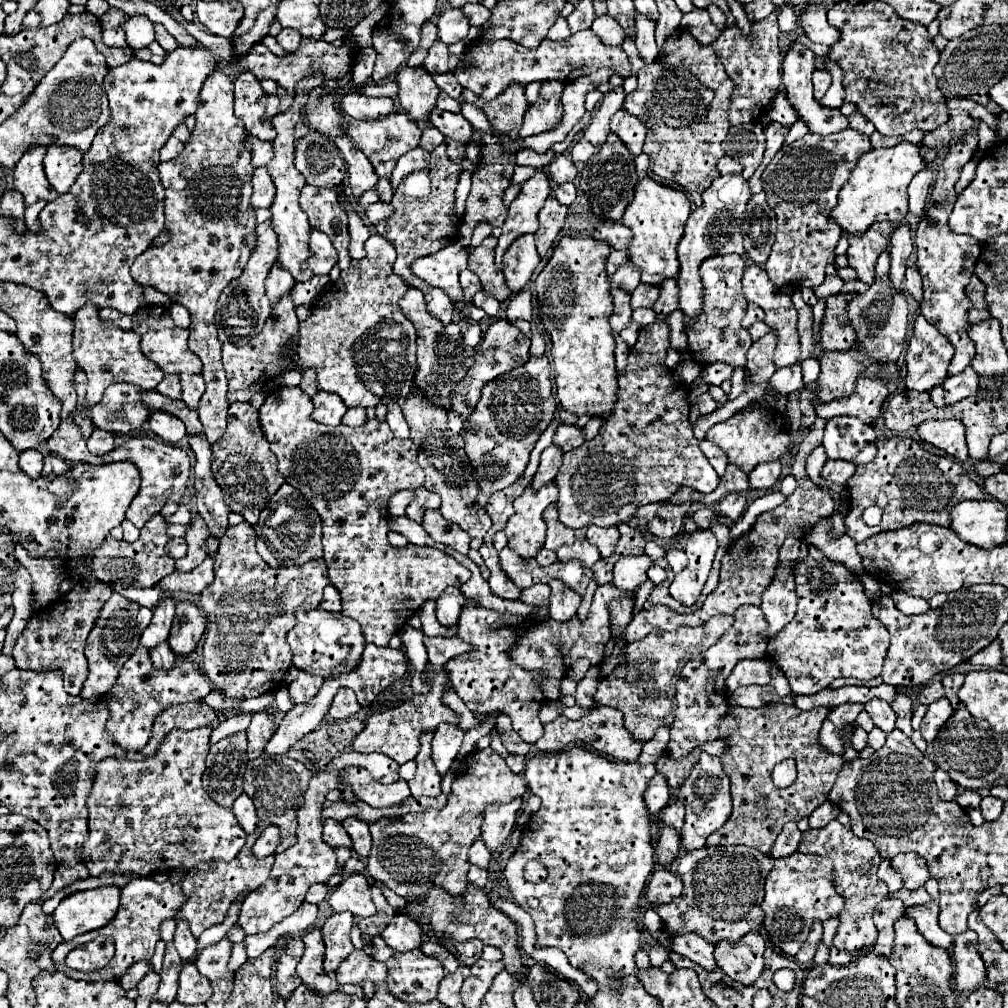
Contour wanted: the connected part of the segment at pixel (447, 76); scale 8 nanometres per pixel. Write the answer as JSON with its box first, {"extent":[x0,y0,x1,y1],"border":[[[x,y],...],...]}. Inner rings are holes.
{"extent":[434,72,462,98],"border":[[[444,72],[444,74],[434,74],[434,82],[438,84],[438,88],[442,90],[442,92],[446,92],[448,96],[452,96],[452,98],[460,98],[460,94],[462,94],[462,86],[458,84],[458,80],[456,80],[456,76],[452,74],[452,72]]]}

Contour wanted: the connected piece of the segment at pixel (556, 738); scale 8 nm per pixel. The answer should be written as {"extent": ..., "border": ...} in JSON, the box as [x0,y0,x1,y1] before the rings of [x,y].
{"extent":[534,706,644,762],"border":[[[592,706],[590,712],[580,720],[568,720],[564,716],[558,716],[554,722],[544,724],[544,736],[534,746],[540,752],[560,752],[568,744],[588,744],[596,752],[608,754],[622,762],[636,762],[644,746],[644,742],[634,740],[630,730],[624,726],[624,714],[618,708],[610,706]]]}

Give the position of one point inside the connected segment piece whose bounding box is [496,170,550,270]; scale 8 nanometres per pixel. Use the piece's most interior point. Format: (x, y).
(522, 219)

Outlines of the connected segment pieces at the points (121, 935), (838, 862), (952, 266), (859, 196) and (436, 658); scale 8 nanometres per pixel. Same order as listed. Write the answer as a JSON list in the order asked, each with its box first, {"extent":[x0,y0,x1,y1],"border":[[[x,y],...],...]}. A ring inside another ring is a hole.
[{"extent":[54,878,186,982],"border":[[[132,878],[124,888],[122,888],[122,896],[120,896],[120,908],[114,916],[114,920],[110,924],[106,924],[104,928],[98,928],[94,932],[86,932],[82,936],[76,936],[74,940],[70,942],[62,942],[58,944],[58,948],[54,950],[54,968],[64,972],[66,976],[74,978],[74,980],[86,980],[86,982],[96,982],[96,980],[114,980],[118,982],[118,978],[124,976],[124,972],[134,964],[134,962],[140,962],[140,960],[150,960],[152,954],[154,954],[154,946],[156,942],[160,940],[160,924],[164,920],[170,920],[174,918],[174,912],[178,912],[178,908],[182,906],[182,900],[186,900],[186,896],[182,896],[182,886],[180,884],[172,884],[170,880],[166,882],[156,882],[154,878]],[[96,936],[110,936],[116,944],[116,954],[114,958],[102,968],[102,970],[96,970],[96,972],[90,972],[90,974],[84,974],[84,972],[76,972],[76,970],[70,970],[66,964],[64,964],[64,958],[66,954],[76,948],[78,944],[82,942],[90,942],[94,940]]]},{"extent":[798,820,888,952],"border":[[[832,820],[828,826],[824,828],[810,828],[808,832],[804,832],[802,842],[798,852],[802,854],[814,854],[814,856],[822,856],[822,858],[830,858],[834,862],[834,886],[836,892],[844,898],[844,912],[840,912],[840,926],[834,938],[834,946],[838,950],[846,950],[846,952],[856,952],[862,948],[868,948],[874,944],[876,940],[876,926],[872,922],[872,914],[878,902],[888,898],[888,888],[884,882],[878,880],[876,870],[878,864],[882,862],[882,856],[878,854],[876,846],[870,840],[858,838],[852,834],[852,830],[848,826],[842,826],[838,820]]]},{"extent":[916,132,982,376],"border":[[[970,132],[958,138],[950,148],[944,158],[944,162],[938,168],[936,182],[930,190],[928,202],[926,202],[926,214],[922,222],[918,224],[916,230],[916,246],[918,246],[918,272],[922,276],[922,288],[924,288],[924,298],[920,302],[920,312],[922,316],[934,324],[956,348],[956,354],[950,362],[948,374],[954,376],[962,372],[966,366],[970,366],[970,360],[974,360],[974,342],[968,336],[968,310],[970,310],[970,300],[966,296],[966,284],[970,282],[970,274],[974,270],[974,264],[982,252],[982,246],[976,238],[966,236],[966,234],[954,234],[948,228],[948,216],[956,204],[956,192],[954,184],[960,176],[960,170],[964,168],[966,162],[970,162],[974,150],[978,148],[978,134]]]},{"extent":[832,142,928,234],"border":[[[900,142],[894,148],[866,152],[858,160],[858,166],[854,168],[850,180],[842,186],[838,194],[838,204],[832,210],[832,218],[842,226],[842,230],[854,234],[862,234],[870,228],[870,224],[882,220],[892,220],[900,224],[908,214],[906,188],[910,180],[926,166],[928,164],[920,154],[920,146],[910,142]]]},{"extent":[424,636,470,668],"border":[[[424,636],[424,646],[428,650],[430,664],[436,668],[444,666],[450,658],[470,650],[470,646],[466,642],[462,642],[458,636],[452,636],[452,638],[442,638],[442,636],[428,638],[428,636]]]}]

